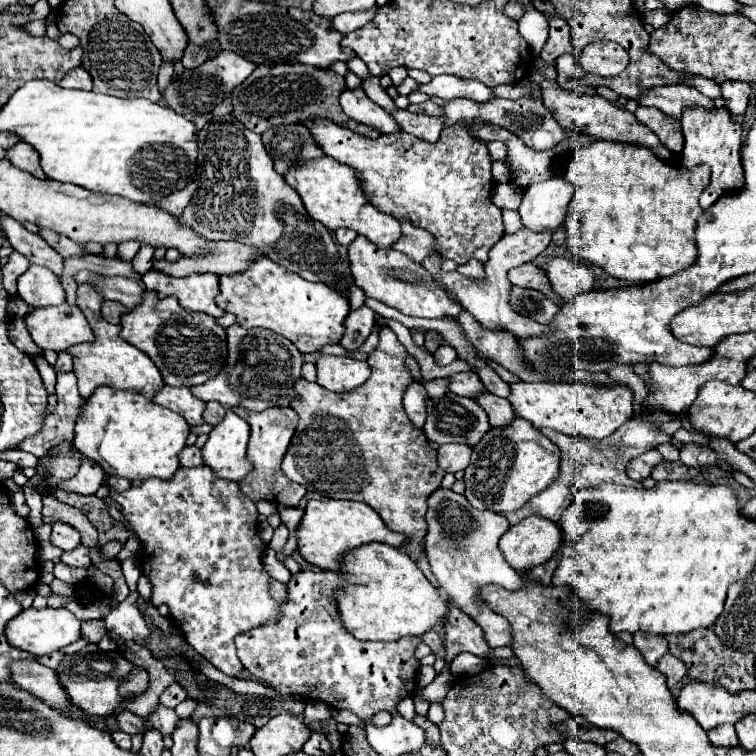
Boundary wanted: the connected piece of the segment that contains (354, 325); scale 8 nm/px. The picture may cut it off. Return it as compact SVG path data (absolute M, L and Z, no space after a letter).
M361 305L359 309L353 309L345 319L345 329L347 331L341 339L341 345L345 349L357 349L369 337L373 325L375 325L375 311L371 311L367 305Z

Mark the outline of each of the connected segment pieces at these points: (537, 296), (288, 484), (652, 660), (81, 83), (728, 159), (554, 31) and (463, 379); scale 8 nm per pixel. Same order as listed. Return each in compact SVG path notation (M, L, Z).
M523 287L511 289L511 307L519 315L529 317L537 323L551 323L559 311L559 307L551 299L547 299L543 293L535 289L523 289Z
M235 407L233 409L239 417L243 417L249 427L251 427L251 439L249 439L249 447L247 447L247 459L253 465L251 473L247 473L241 481L239 481L239 489L243 495L247 495L251 501L259 503L259 501L271 501L277 505L285 505L285 507L299 507L301 499L305 497L305 489L303 485L297 485L293 481L289 481L283 473L281 473L281 461L287 453L289 441L297 429L297 413L287 407L287 409L265 409L265 411L249 411L249 409L241 409Z
M635 633L633 645L641 651L641 655L647 659L649 665L657 665L657 661L669 651L667 641L653 633Z
M77 67L77 69L71 69L59 83L61 87L75 87L75 89L91 89L91 75L83 69L83 67Z
M691 107L683 111L681 117L685 147L681 151L681 167L693 169L697 165L711 167L711 183L701 193L701 209L709 209L721 195L739 193L743 189L743 167L741 167L741 149L743 149L743 127L729 119L727 109L705 111L701 107Z
M555 13L553 19L549 19L549 39L539 57L545 59L545 63L553 63L559 55L567 53L569 49L571 49L571 29L567 21L561 19L559 13Z
M467 371L467 373L455 373L449 377L449 391L453 391L455 395L463 395L463 397L475 397L479 393L479 389L483 389L477 373Z

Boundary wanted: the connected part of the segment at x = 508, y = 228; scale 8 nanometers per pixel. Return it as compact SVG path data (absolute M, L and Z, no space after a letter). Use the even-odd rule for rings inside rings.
M503 209L503 223L505 223L505 233L515 233L521 229L521 217L513 209Z

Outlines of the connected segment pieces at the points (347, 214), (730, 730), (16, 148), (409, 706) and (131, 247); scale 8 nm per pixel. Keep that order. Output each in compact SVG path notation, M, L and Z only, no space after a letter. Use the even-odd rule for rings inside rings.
M323 157L323 159L305 161L303 165L299 163L297 167L289 169L285 181L299 193L307 213L315 221L323 223L329 231L335 231L339 227L349 227L359 235L367 237L369 241L373 241L377 247L385 247L385 249L389 249L395 241L401 239L401 223L395 217L381 213L375 205L369 205L369 199L361 189L361 179L357 169L351 169L349 165L341 165L331 157Z
M719 725L717 729L711 729L709 731L709 739L711 739L711 743L723 745L723 747L735 747L735 745L739 745L737 733L735 733L733 725Z
M19 141L17 145L13 145L11 149L7 149L7 155L5 159L9 159L15 167L43 179L45 173L41 169L41 157L37 151L33 151L33 145L25 143L25 141Z
M405 697L403 701L399 701L397 705L397 710L405 719L412 721L413 717L416 715L414 701L411 697Z
M121 243L117 247L117 257L125 259L125 261L131 261L139 251L139 243Z

